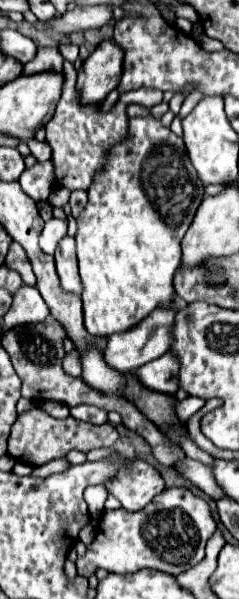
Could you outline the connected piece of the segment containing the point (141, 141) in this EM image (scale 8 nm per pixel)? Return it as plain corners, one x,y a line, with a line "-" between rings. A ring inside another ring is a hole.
153,116
129,118
127,138
107,152
105,168
97,172
87,190
89,202
75,218
75,246
83,286
81,298
89,334
111,336
115,332
125,332
149,316
159,304
169,304
173,300
173,276
181,264
181,238
203,202
203,188
179,136

